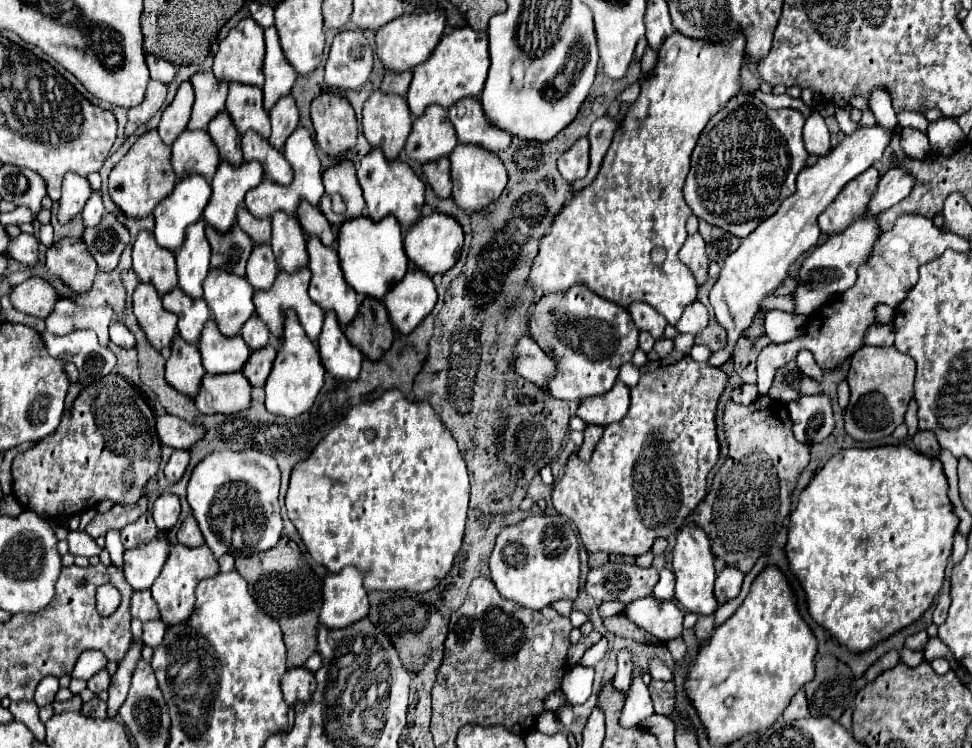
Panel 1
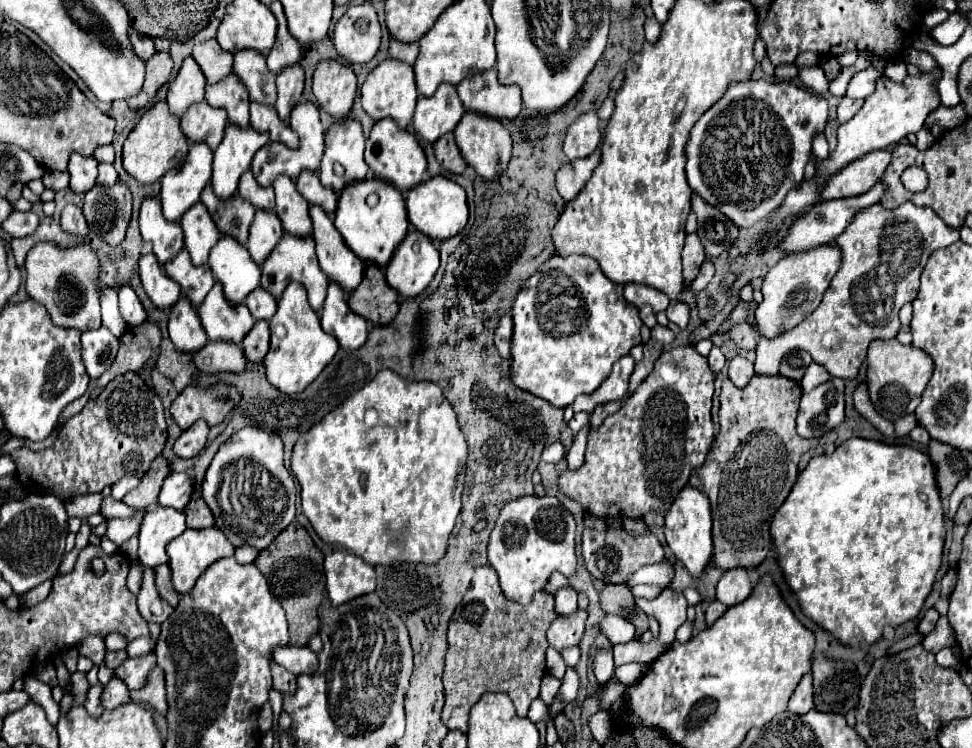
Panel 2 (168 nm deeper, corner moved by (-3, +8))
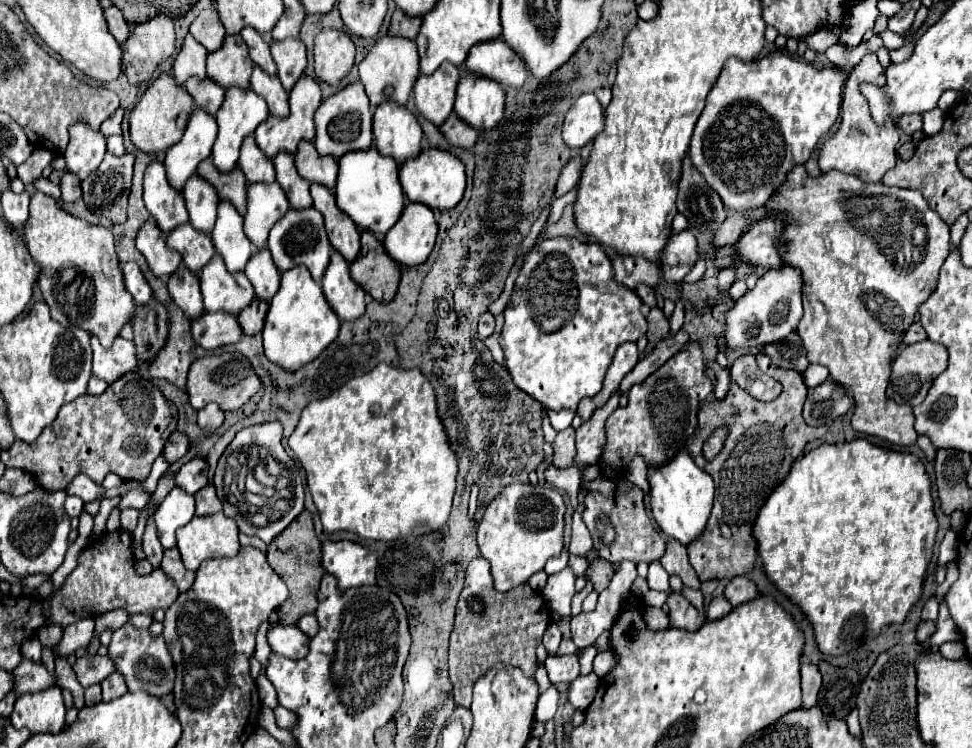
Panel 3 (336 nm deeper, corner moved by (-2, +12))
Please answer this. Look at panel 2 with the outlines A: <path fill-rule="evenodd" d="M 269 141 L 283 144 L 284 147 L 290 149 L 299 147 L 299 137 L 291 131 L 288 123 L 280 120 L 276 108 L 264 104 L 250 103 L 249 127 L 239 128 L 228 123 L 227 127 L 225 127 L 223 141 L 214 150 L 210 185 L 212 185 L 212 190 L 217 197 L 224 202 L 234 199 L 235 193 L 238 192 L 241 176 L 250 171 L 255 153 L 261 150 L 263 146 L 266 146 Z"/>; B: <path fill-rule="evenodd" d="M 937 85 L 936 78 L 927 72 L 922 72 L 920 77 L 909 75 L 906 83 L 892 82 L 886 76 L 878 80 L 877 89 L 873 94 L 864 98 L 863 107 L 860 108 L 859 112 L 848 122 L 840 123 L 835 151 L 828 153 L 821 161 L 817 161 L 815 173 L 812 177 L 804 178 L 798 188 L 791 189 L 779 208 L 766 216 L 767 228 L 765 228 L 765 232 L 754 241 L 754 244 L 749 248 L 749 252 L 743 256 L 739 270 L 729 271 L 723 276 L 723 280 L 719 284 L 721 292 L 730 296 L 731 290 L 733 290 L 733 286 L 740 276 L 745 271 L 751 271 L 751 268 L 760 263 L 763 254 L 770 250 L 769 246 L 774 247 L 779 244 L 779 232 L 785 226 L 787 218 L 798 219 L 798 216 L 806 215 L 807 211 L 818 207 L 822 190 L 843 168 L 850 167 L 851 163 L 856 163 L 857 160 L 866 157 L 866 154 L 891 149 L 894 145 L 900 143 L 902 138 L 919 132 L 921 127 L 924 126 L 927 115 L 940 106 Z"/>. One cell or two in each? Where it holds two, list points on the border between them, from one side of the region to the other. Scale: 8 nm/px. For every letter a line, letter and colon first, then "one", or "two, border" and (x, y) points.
A: two, border (250, 124), (256, 131), (265, 134), (270, 140)
B: one

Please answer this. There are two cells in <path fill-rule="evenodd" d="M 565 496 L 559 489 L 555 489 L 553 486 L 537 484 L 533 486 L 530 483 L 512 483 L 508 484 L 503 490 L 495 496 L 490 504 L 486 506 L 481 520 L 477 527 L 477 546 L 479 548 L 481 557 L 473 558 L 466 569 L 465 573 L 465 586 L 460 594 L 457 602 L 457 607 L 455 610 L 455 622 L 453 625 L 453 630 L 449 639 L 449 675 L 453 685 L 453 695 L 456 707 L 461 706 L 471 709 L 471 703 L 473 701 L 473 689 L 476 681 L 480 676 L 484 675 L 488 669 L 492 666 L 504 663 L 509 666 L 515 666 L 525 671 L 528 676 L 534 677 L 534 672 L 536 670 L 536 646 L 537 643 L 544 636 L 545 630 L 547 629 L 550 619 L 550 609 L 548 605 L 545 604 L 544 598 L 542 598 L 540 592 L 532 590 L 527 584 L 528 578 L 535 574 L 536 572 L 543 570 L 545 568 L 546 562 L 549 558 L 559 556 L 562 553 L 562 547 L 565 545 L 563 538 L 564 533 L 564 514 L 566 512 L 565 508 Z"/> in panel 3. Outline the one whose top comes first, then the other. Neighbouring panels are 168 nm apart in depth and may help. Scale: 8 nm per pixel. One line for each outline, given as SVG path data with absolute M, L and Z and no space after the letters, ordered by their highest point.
M512 483L486 506L477 527L477 546L481 557L490 563L494 588L509 592L527 583L532 574L544 571L549 558L562 553L565 500L564 494L553 486Z
M483 557L473 558L466 569L465 586L457 602L455 622L449 639L449 675L453 685L456 707L471 709L476 681L496 664L504 663L518 667L528 676L534 677L537 665L536 646L548 627L550 613L541 593L532 590L527 583L515 586L509 592L498 591L494 588L488 560Z

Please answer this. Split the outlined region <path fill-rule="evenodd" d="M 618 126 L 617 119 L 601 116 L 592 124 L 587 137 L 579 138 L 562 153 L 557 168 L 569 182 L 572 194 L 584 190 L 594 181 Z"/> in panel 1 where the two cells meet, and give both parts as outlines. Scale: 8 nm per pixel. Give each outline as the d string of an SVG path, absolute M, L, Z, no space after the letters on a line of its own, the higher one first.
M607 115L601 116L592 124L589 134L587 134L590 141L588 172L584 178L569 183L569 190L572 194L584 190L594 181L618 126L619 121Z
M582 137L562 153L557 161L557 168L564 180L570 183L586 176L589 167L589 150L589 138Z

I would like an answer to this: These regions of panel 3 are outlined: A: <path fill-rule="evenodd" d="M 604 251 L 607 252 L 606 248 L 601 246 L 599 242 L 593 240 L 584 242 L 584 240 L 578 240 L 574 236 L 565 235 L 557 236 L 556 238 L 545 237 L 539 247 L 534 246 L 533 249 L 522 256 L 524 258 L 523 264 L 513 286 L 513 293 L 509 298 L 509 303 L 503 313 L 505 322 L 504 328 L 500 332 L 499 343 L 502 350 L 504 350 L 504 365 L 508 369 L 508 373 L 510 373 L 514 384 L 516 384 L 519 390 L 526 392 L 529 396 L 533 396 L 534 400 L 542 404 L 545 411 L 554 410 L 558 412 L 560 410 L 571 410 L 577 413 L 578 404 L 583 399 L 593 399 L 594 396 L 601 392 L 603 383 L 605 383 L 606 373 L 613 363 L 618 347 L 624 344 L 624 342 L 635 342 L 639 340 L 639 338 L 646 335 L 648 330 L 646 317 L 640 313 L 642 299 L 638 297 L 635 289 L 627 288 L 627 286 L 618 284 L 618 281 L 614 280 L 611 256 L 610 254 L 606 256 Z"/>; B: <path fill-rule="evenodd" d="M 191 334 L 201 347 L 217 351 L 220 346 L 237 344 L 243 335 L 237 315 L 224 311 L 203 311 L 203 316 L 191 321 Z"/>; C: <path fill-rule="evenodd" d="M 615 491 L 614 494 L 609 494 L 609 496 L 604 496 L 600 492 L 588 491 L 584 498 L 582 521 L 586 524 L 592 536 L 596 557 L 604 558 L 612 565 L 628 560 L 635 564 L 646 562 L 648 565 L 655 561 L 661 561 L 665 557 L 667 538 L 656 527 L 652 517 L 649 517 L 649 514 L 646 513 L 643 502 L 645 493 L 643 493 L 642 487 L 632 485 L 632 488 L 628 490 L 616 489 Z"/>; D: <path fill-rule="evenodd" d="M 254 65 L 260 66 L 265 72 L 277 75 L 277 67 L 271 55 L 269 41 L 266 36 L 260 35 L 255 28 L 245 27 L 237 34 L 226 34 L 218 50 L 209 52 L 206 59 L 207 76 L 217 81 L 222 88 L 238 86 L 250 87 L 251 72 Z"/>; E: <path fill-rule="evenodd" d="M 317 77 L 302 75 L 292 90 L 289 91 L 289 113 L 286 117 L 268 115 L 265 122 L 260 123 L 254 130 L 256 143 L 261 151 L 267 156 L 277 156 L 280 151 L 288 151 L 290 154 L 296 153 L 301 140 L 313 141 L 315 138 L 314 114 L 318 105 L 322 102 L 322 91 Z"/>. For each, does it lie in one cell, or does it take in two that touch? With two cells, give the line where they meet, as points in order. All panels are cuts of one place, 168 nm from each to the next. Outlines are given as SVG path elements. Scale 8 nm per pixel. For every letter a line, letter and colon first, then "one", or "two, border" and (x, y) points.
A: one
B: one
C: one
D: two, border (239, 32), (247, 46), (249, 58), (255, 64)
E: one

